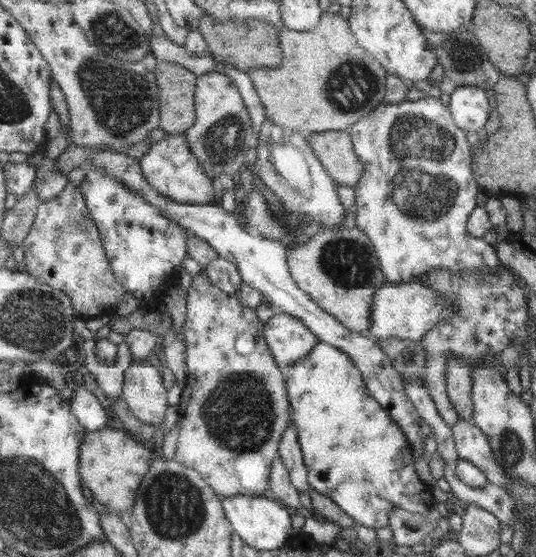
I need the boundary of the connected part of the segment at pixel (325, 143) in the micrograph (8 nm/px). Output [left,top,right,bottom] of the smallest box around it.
[308,131,364,189]

